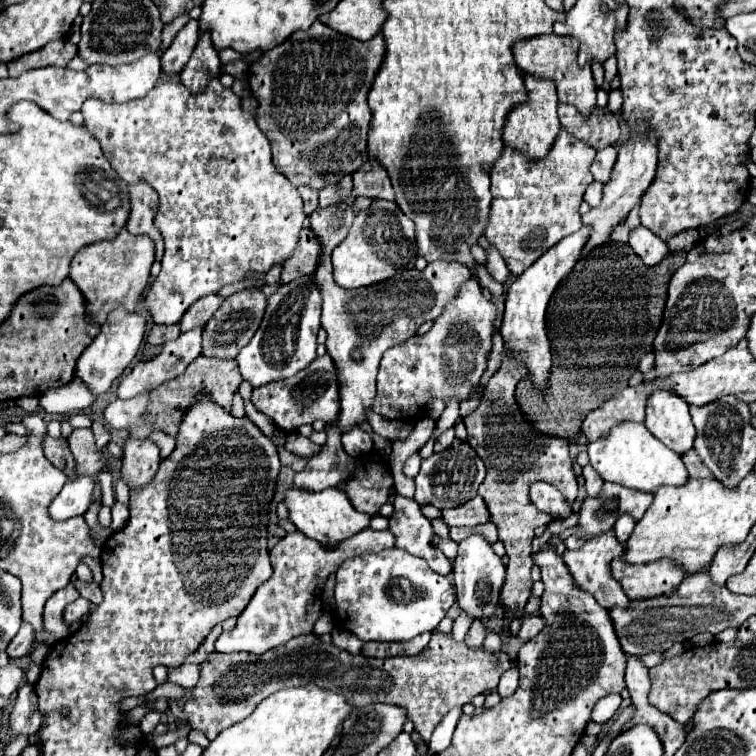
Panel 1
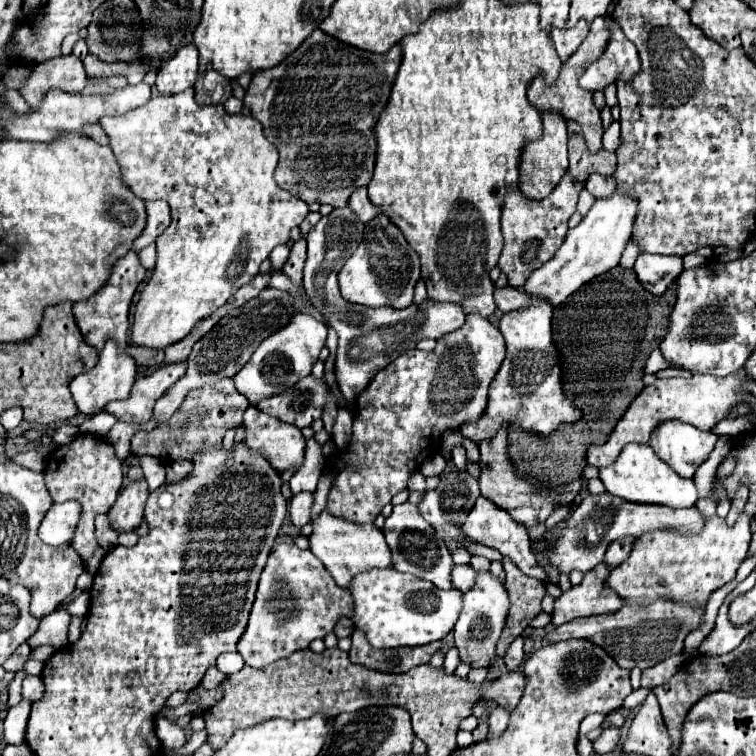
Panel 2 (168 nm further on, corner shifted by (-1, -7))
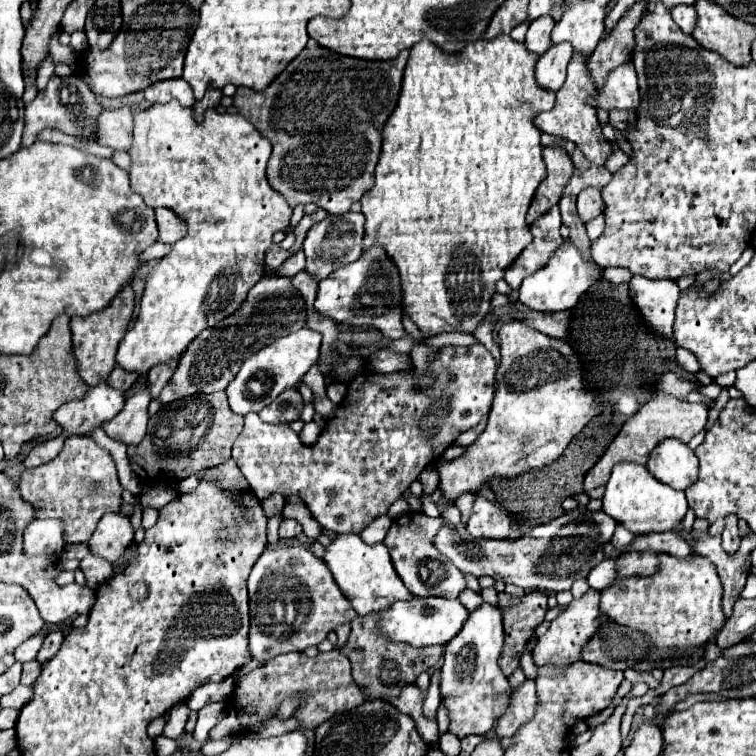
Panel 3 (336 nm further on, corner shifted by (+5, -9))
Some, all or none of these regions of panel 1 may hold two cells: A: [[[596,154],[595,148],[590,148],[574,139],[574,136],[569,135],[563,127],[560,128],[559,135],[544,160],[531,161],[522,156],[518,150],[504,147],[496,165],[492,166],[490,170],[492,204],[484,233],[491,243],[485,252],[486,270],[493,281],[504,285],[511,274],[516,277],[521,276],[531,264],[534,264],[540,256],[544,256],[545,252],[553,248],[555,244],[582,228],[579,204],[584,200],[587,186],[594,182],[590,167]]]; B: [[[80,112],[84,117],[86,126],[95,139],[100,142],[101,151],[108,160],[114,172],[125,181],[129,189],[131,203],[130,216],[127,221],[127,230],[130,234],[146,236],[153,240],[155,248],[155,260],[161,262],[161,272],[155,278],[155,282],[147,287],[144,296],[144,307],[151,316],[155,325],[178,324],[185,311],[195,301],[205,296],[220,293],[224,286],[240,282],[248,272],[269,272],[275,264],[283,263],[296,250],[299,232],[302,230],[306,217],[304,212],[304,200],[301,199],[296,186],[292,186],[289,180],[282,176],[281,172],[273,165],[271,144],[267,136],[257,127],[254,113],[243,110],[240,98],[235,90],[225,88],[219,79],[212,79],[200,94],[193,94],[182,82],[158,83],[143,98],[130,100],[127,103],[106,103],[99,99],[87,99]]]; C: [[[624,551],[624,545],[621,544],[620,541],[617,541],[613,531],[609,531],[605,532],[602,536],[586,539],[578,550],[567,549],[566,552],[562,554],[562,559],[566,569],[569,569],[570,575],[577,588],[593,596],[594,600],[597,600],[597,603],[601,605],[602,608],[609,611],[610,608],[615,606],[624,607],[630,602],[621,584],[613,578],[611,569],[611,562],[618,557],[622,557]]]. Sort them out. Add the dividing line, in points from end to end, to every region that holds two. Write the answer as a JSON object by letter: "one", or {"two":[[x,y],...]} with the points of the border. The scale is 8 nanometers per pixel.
{"A":{"two":[[491,245],[498,251],[511,273]]},"B":{"two":[[128,185],[142,180],[148,183],[158,196],[153,222],[164,241],[160,261]]},"C":"one"}

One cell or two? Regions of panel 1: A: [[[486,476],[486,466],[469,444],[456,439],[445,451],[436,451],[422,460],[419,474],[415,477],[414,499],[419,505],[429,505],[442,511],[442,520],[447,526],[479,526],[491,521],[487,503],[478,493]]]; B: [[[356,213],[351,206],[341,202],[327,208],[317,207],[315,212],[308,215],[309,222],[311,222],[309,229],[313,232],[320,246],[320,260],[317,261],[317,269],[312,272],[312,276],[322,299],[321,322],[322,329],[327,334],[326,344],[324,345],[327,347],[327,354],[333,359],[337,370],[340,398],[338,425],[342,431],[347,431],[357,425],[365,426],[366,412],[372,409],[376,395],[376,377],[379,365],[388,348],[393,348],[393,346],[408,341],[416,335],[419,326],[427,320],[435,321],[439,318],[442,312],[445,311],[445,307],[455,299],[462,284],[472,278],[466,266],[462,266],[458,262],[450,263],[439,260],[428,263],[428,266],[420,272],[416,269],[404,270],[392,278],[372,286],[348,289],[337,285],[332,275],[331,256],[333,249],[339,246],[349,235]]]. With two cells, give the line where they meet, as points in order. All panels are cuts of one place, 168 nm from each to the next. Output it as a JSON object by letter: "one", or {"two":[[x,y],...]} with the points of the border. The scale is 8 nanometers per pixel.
{"A":{"two":[[477,492],[467,501],[452,508],[445,508],[442,511]]},"B":"one"}

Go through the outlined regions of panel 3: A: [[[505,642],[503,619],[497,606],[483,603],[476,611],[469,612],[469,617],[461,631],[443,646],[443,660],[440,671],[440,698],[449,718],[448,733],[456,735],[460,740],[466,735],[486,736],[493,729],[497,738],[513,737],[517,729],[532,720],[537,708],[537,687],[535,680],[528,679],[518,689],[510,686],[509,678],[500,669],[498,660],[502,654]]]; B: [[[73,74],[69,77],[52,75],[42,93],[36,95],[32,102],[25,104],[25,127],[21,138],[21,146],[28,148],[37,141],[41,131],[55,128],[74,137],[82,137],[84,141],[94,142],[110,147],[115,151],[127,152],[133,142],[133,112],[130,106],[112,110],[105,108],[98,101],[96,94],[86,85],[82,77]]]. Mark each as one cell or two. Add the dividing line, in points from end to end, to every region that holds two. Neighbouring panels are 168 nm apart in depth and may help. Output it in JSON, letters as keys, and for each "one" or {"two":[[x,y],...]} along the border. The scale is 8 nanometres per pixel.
{"A":{"two":[[513,689],[507,707],[494,725],[495,729]]},"B":{"two":[[105,108],[97,116],[93,127],[93,137],[95,139]]}}

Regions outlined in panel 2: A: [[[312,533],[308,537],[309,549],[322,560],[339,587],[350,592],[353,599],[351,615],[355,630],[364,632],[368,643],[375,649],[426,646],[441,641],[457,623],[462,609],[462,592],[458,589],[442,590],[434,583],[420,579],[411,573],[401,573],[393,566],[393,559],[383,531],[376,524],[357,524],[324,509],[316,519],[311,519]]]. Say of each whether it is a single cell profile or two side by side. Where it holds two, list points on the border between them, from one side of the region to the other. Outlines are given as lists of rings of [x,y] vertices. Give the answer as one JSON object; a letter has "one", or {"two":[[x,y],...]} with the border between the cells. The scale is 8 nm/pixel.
{"A":{"two":[[392,566],[373,567],[359,572],[345,588]]}}

